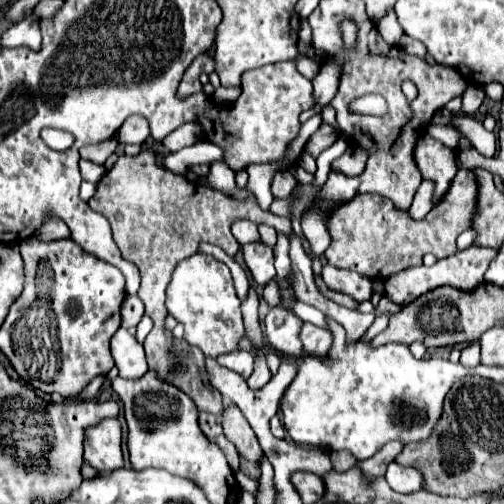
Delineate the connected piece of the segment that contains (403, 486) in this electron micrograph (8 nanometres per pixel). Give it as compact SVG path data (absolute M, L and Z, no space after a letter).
M391 462L385 474L389 486L399 492L399 494L411 494L415 490L421 490L421 486L425 484L423 474L413 468L413 466L401 466L397 462Z

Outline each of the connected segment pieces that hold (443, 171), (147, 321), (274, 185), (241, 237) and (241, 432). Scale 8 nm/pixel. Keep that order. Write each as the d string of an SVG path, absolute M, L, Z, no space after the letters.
M423 134L423 138L419 138L415 146L415 160L423 178L435 182L433 202L437 202L445 194L451 178L459 170L455 164L455 150L447 148L445 144L431 138L429 134Z
M143 316L143 320L141 320L141 322L139 322L139 326L137 326L137 334L135 334L135 338L137 338L137 342L139 342L139 344L143 344L143 342L145 342L147 334L151 332L151 328L153 328L153 320L151 320L149 316Z
M279 170L275 176L273 176L273 182L271 182L271 192L275 198L285 198L291 194L291 190L297 186L297 180L287 172L287 170Z
M237 220L237 222L233 222L231 230L233 230L233 236L237 238L239 244L247 244L247 242L259 240L257 226L253 222L249 222L249 220Z
M229 404L225 408L221 422L223 422L225 436L235 444L239 454L247 460L259 462L259 458L263 456L263 450L255 438L255 432L251 430L249 422L243 418L241 410L237 408L237 404Z

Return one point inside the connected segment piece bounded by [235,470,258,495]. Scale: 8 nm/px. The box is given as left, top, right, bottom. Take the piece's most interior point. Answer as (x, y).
(245, 483)

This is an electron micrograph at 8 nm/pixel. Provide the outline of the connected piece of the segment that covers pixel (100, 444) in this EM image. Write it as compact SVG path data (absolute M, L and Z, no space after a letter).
M105 418L85 430L83 460L97 472L111 472L123 466L121 424L117 418Z

